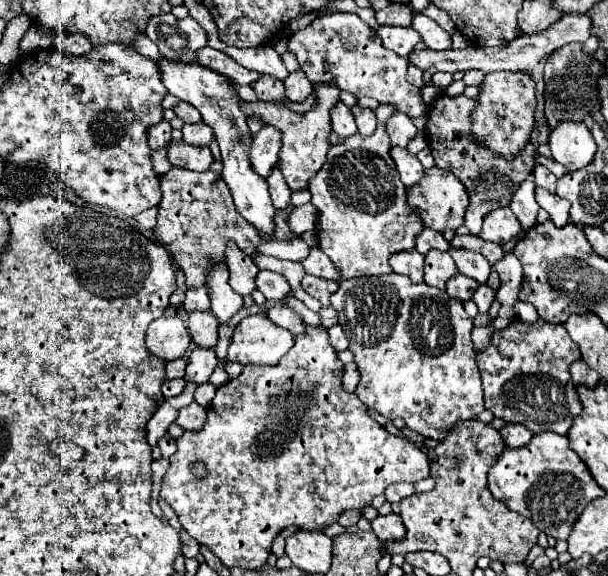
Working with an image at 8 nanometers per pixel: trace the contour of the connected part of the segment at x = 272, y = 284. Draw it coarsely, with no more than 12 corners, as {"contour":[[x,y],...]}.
{"contour":[[270,270],[256,274],[256,288],[272,302],[290,292],[286,278]]}

